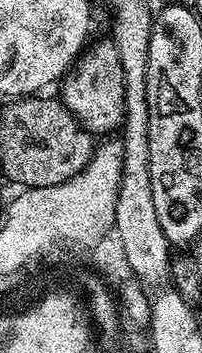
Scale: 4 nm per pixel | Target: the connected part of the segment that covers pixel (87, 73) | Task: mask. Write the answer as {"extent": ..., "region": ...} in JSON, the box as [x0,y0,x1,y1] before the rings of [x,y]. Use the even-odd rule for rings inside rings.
{"extent":[62,39,125,135],"region":[[[111,39],[97,46],[86,48],[77,59],[73,69],[62,80],[62,104],[65,104],[86,130],[94,135],[113,135],[125,123],[125,80],[123,63],[119,63],[119,51]]]}

